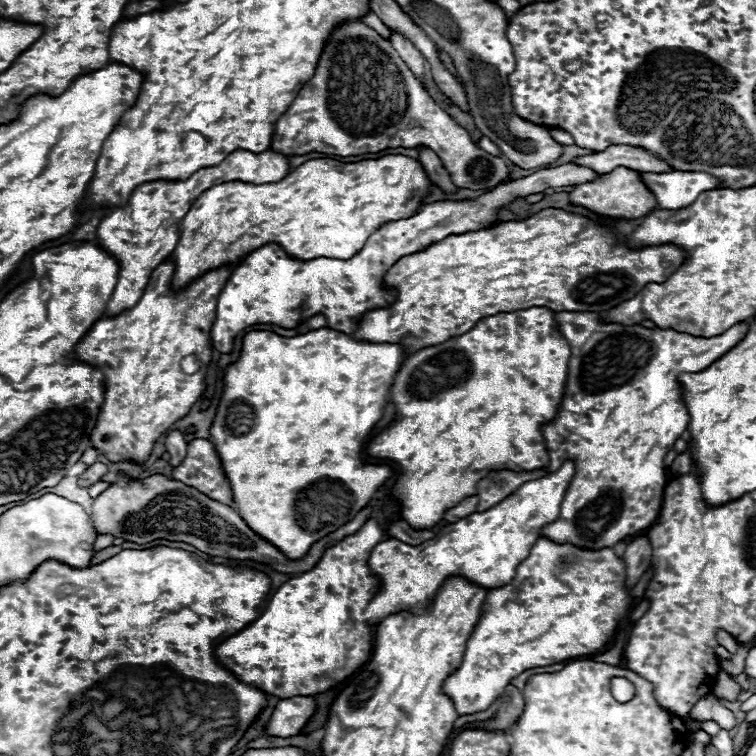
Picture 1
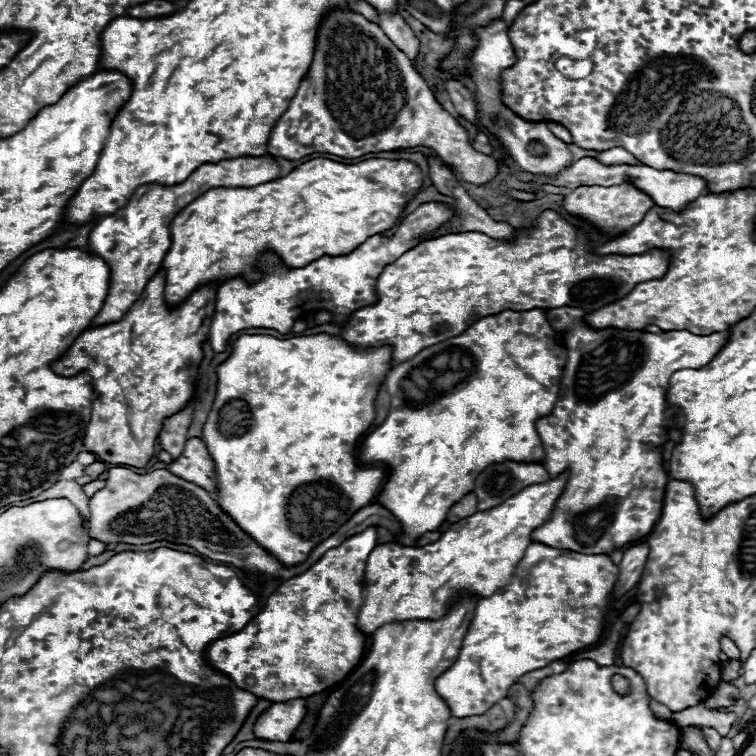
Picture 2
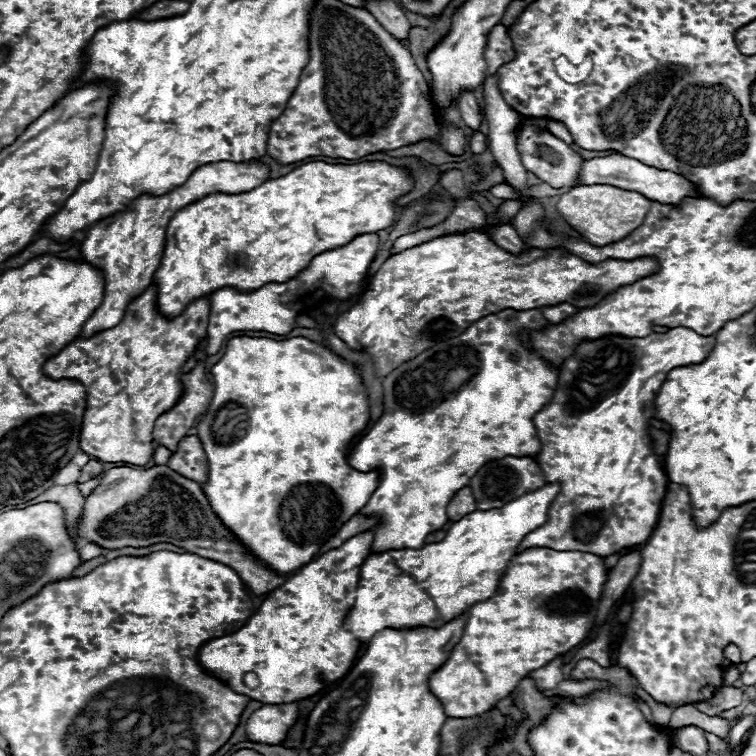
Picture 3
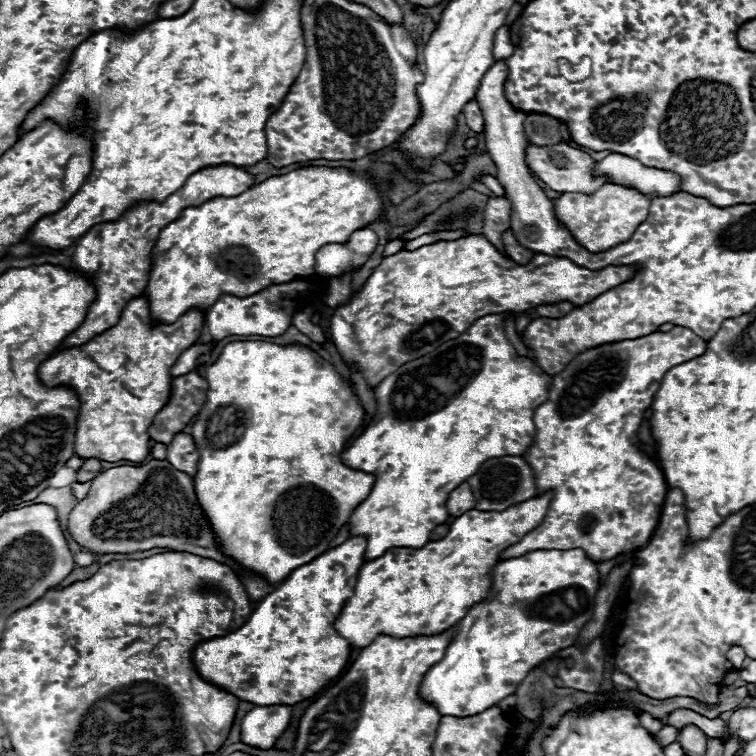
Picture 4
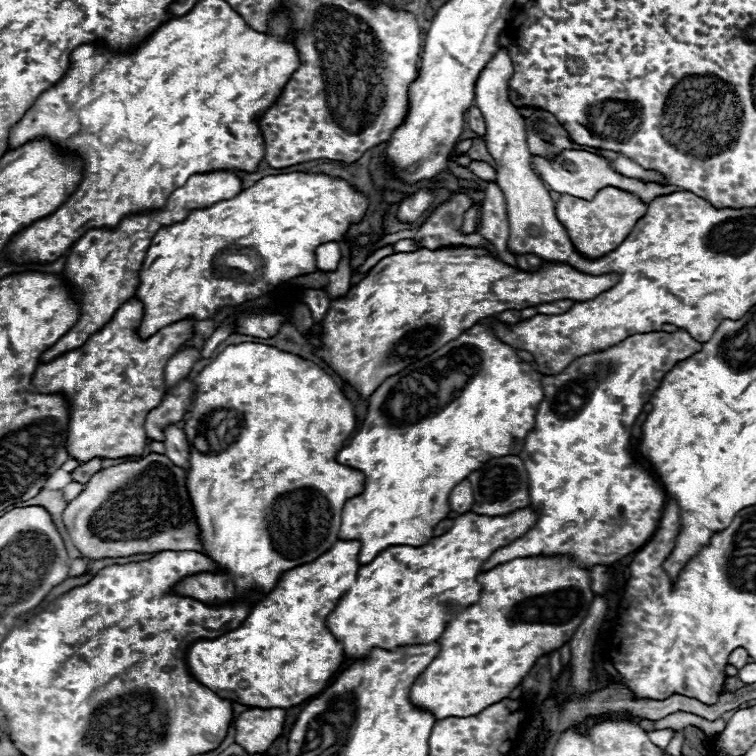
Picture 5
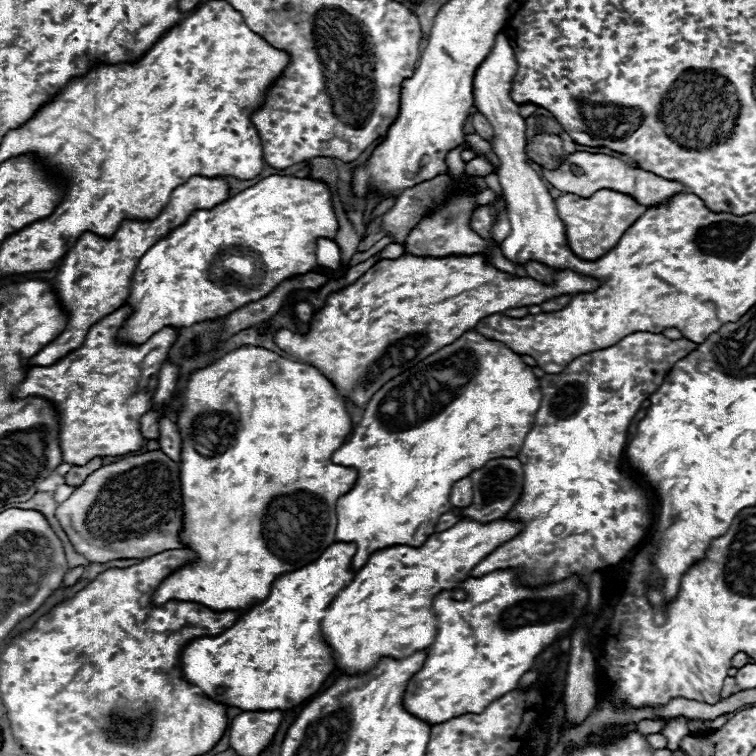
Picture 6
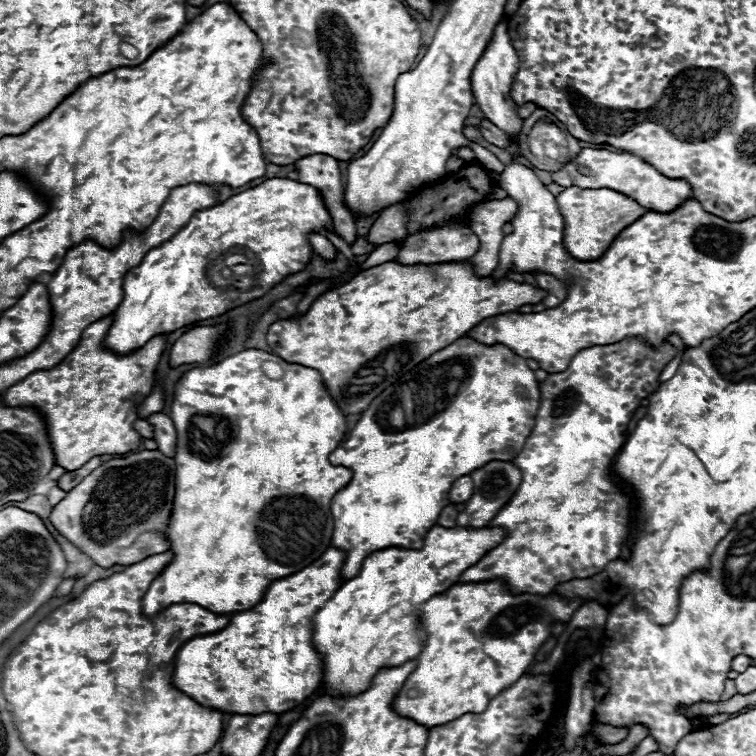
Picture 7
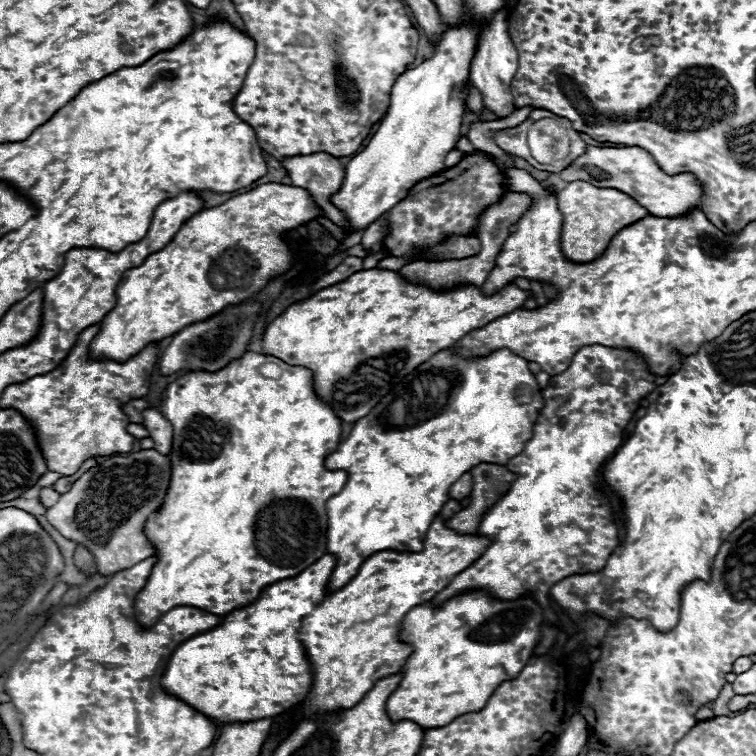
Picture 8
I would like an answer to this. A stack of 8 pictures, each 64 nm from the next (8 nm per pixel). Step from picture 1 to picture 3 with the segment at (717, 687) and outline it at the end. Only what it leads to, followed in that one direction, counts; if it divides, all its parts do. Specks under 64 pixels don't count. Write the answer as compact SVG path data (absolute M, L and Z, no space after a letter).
M722 686L716 696L708 702L692 702L692 706L708 716L718 716L724 710L730 710L734 706L738 706L742 702L744 690L742 688L734 688L734 686Z

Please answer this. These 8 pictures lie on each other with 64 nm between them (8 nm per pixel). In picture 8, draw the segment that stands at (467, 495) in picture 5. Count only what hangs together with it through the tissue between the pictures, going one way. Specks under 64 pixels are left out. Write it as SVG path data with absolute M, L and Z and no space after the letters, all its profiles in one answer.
M466 472L462 474L452 486L450 486L450 498L456 498L456 500L462 500L466 496L470 496L472 492L472 474Z

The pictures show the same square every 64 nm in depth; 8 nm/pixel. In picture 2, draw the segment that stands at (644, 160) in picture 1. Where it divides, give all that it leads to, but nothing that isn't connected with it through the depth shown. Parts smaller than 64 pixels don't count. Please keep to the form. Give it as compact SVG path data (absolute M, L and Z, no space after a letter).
M624 148L604 150L604 152L600 152L598 160L604 162L604 164L640 164L640 162L638 162L630 152L626 152Z

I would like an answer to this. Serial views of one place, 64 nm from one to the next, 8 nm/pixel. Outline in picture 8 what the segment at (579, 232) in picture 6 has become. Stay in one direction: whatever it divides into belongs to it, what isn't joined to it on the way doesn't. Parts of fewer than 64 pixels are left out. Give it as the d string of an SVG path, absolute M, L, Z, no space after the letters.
M584 180L570 182L564 190L558 192L556 202L558 202L558 208L564 216L562 236L560 236L562 254L570 262L578 262L578 264L596 260L606 250L608 242L612 240L612 236L618 230L622 230L622 228L642 220L644 216L648 216L648 210L642 208L628 194L614 190L614 188L596 188Z

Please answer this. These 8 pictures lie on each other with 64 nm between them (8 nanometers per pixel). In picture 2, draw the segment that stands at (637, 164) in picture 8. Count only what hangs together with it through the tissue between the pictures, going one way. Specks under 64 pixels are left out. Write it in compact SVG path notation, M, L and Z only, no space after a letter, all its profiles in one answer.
M494 20L488 28L478 28L476 36L480 38L480 44L474 52L474 72L472 72L472 82L476 86L476 102L480 108L480 120L488 130L500 138L516 158L518 166L526 172L532 172L536 176L558 176L564 168L570 168L574 164L572 152L568 150L568 144L556 138L544 122L530 122L520 118L518 114L510 112L502 104L502 88L500 88L500 72L504 68L510 68L516 58L514 58L514 48L508 38L508 26L504 20Z

